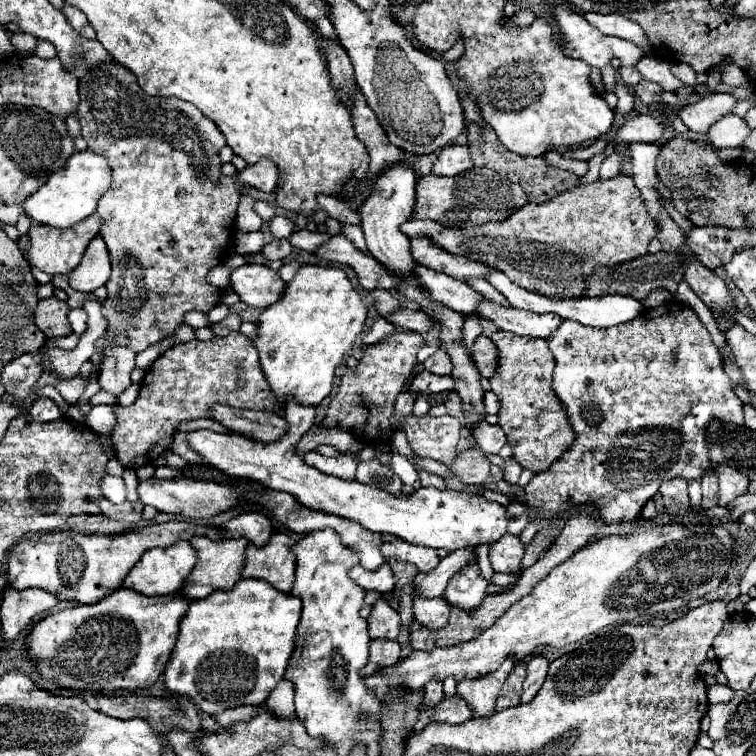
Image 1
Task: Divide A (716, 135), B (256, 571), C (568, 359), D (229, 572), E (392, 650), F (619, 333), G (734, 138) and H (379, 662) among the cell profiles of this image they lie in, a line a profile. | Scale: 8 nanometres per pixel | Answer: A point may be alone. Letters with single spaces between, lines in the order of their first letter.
A G
B
C F
D
E H

